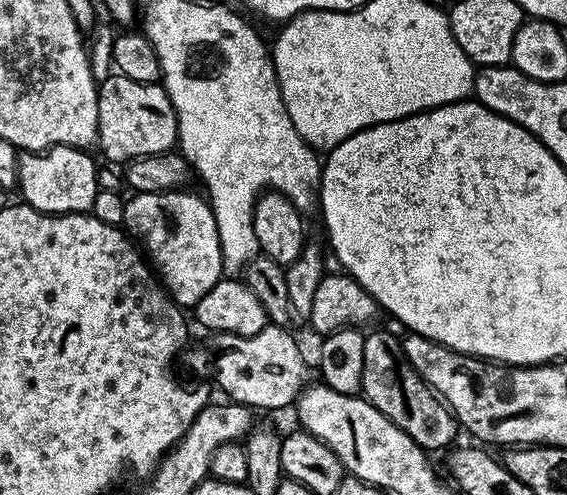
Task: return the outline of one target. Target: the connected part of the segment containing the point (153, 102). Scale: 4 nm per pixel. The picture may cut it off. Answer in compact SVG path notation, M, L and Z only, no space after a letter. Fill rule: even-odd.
M111 73L99 88L99 133L97 147L112 164L126 164L148 155L162 155L176 146L179 122L167 91L159 83L138 83L129 77Z

